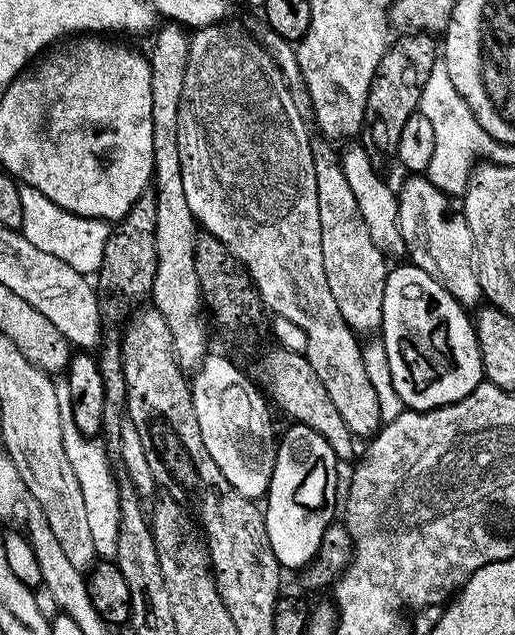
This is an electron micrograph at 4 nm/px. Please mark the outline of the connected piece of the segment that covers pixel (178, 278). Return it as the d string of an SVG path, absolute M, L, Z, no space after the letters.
M168 22L157 29L155 33L155 40L152 46L152 52L148 54L149 64L151 68L151 82L152 82L152 152L154 153L154 173L152 175L152 192L156 196L156 280L154 281L154 289L152 291L153 309L160 312L160 316L164 316L164 320L168 320L168 328L172 331L172 340L174 341L174 351L176 352L176 360L180 364L180 368L187 372L197 371L201 366L202 361L207 356L208 347L206 347L206 322L202 319L204 316L204 303L202 300L202 289L196 280L196 240L200 233L200 227L194 221L192 216L192 208L188 208L188 199L184 196L184 175L180 172L180 100L182 99L182 92L184 88L184 76L187 72L187 58L190 51L190 39L187 31L179 24Z

